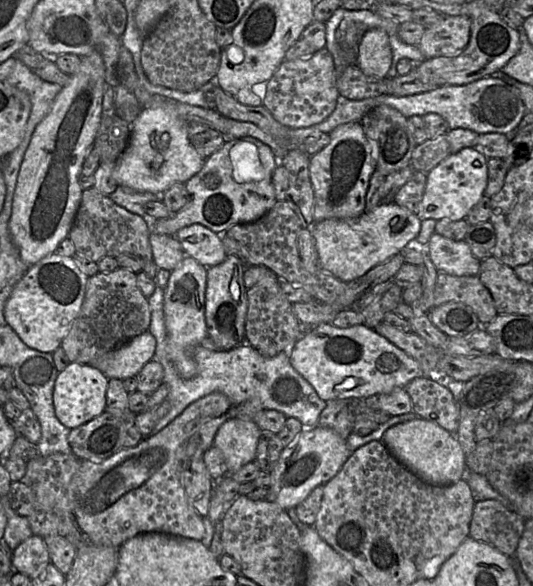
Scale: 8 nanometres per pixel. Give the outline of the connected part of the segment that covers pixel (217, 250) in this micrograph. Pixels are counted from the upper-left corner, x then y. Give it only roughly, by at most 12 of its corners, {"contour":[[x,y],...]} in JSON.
{"contour":[[195,223],[176,235],[186,256],[209,268],[227,255],[218,234]]}

